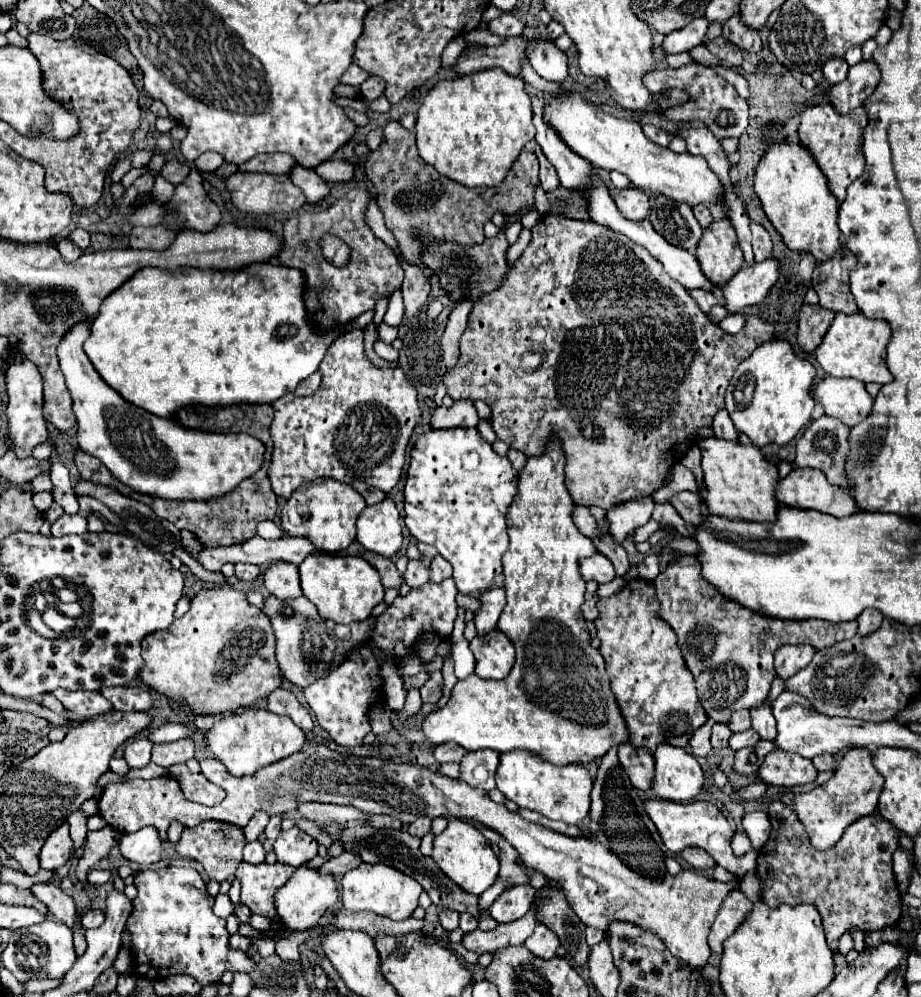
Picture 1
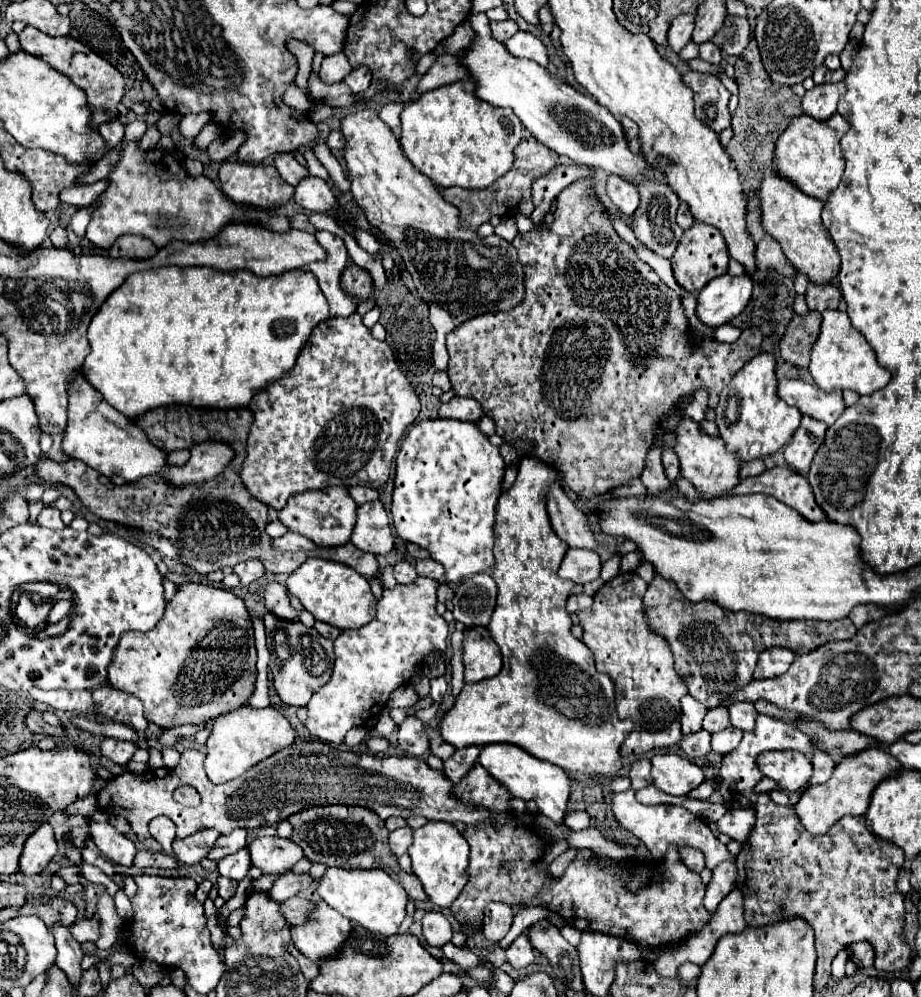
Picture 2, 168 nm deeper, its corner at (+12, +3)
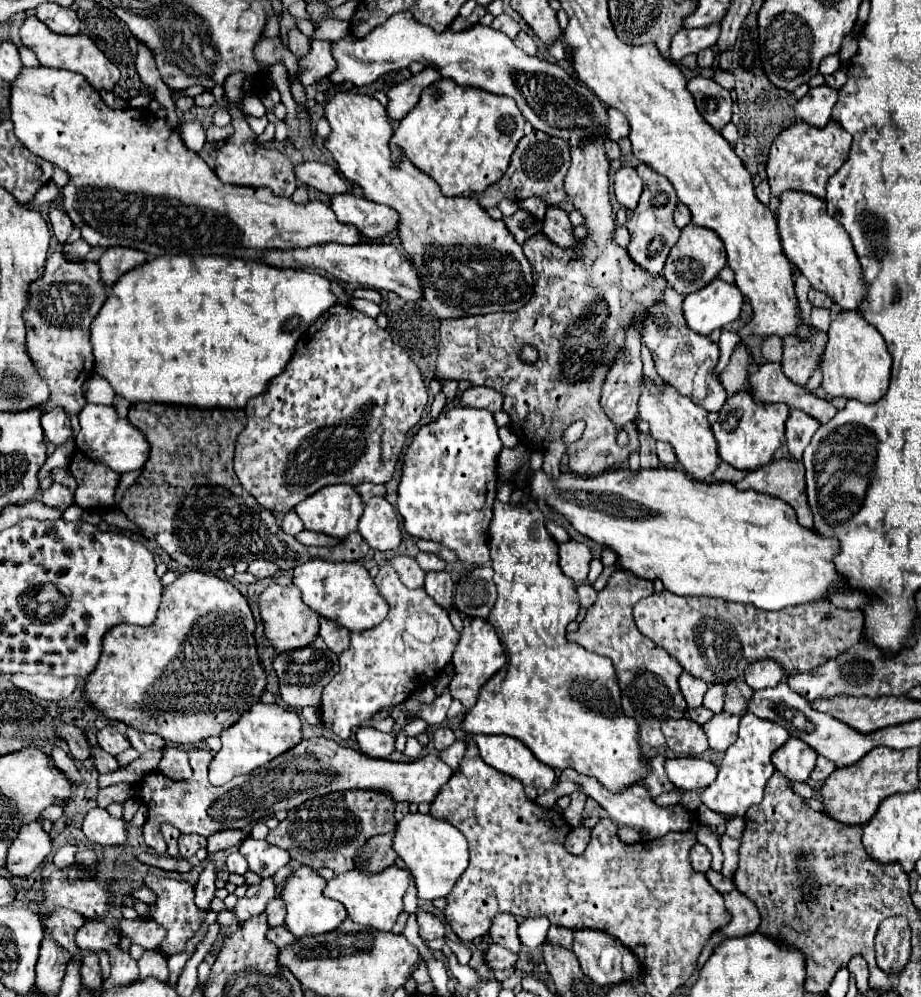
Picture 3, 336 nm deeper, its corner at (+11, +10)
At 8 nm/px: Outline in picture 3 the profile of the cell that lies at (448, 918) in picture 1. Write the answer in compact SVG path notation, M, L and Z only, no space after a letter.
M419 910L417 912L417 920L419 920L419 934L421 934L421 938L425 942L435 940L435 938L443 938L445 926L443 926L443 922L435 914Z

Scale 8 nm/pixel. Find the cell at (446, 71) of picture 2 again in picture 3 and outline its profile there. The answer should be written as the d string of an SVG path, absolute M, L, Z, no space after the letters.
M427 66L425 70L421 70L419 74L413 74L411 78L399 82L397 86L393 86L387 96L389 96L389 106L387 106L387 114L391 120L401 120L405 118L405 114L417 104L421 92L433 84L435 80L439 80L439 72L435 72L435 68Z

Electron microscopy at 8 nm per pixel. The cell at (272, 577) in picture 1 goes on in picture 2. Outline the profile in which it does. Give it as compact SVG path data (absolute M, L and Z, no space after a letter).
M268 583L266 591L264 591L264 603L266 603L266 609L272 615L276 615L278 619L298 621L298 611L290 605L288 591L286 591L284 585L280 585L280 583Z

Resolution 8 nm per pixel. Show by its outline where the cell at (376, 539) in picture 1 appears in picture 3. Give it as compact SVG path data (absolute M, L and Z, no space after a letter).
M381 496L371 498L365 504L363 516L359 518L357 532L373 550L379 550L379 552L393 550L401 544L401 530L399 530L397 514L393 506Z

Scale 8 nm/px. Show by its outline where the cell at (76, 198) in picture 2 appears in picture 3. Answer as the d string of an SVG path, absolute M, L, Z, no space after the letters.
M47 182L39 192L37 192L37 196L35 196L35 200L33 202L29 202L27 206L29 208L37 208L39 204L43 204L43 202L53 202L57 196L59 196L59 188L57 188L57 184L55 182Z

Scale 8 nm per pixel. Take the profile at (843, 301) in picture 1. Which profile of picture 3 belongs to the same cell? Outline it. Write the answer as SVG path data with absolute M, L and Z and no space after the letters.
M809 290L809 302L813 304L813 306L821 306L821 308L831 308L831 304L833 304L833 300L831 298L827 298L823 292L819 292L819 290Z

